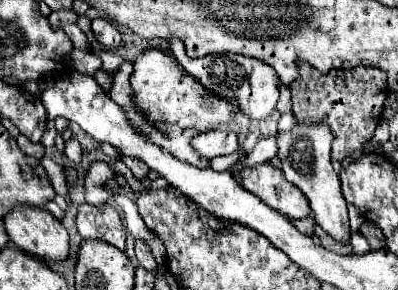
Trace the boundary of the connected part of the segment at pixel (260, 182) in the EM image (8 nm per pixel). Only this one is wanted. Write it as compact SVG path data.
M271 164L243 168L241 186L255 194L263 204L291 220L307 218L311 212L305 194L297 186L287 182L283 170Z

